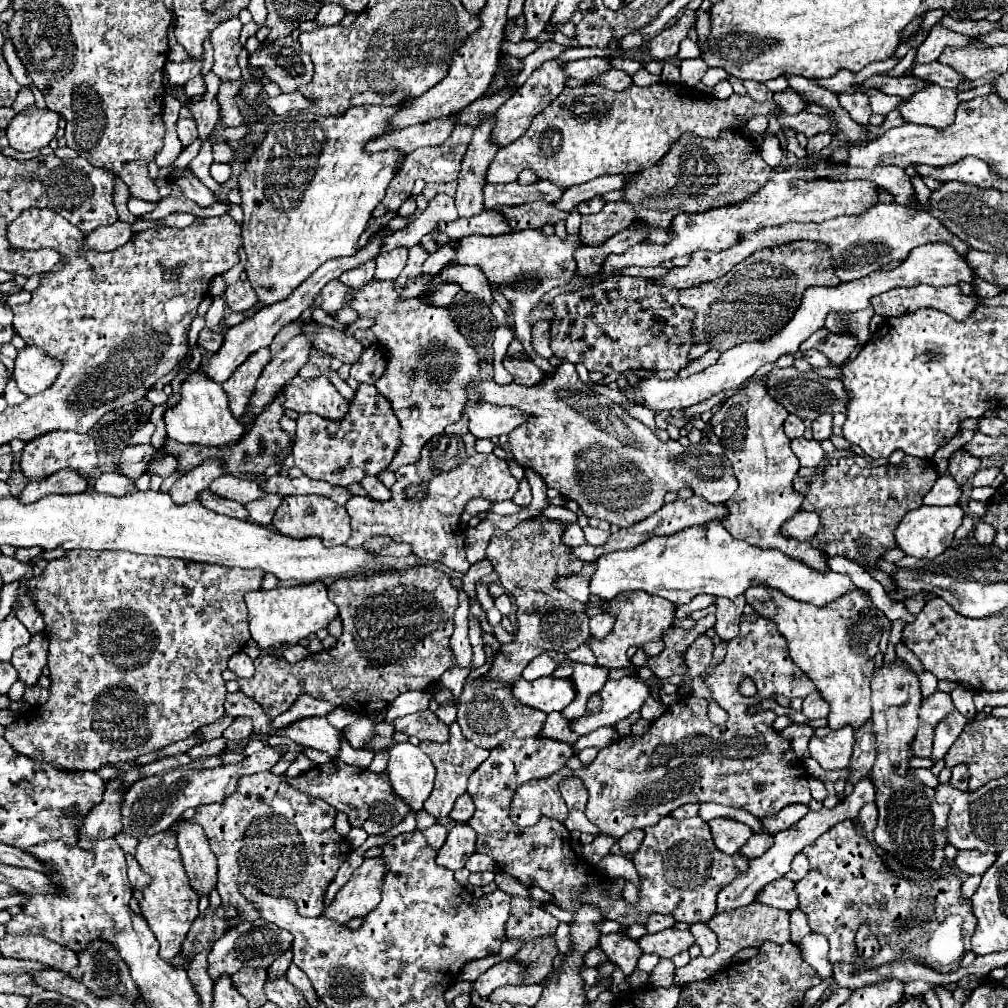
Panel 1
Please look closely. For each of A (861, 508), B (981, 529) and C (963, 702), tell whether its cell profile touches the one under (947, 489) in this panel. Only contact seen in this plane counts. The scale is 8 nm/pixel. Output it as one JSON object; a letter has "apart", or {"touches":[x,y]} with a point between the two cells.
{"A":{"touches":[929,489]},"B":"apart","C":"apart"}

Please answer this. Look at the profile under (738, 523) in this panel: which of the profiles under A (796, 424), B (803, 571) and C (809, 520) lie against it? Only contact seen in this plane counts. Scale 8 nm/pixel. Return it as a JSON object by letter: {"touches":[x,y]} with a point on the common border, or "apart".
{"A":{"touches":[783,428]},"B":{"touches":[770,547]},"C":{"touches":[791,536]}}

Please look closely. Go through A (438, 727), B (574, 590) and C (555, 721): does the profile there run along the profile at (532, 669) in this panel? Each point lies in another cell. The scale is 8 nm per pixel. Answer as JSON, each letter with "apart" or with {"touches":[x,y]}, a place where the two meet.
{"A":"apart","B":"apart","C":"apart"}

